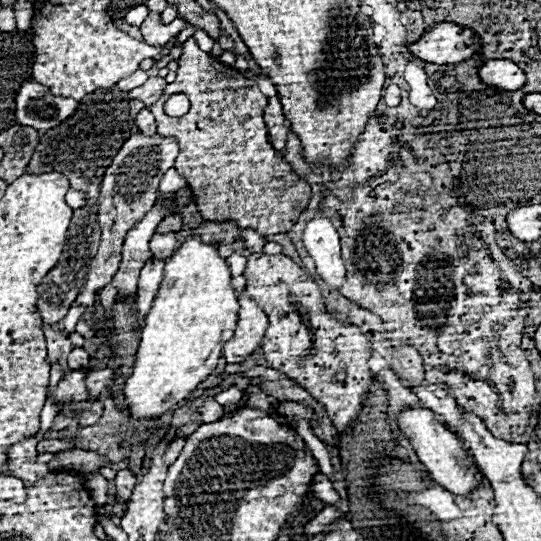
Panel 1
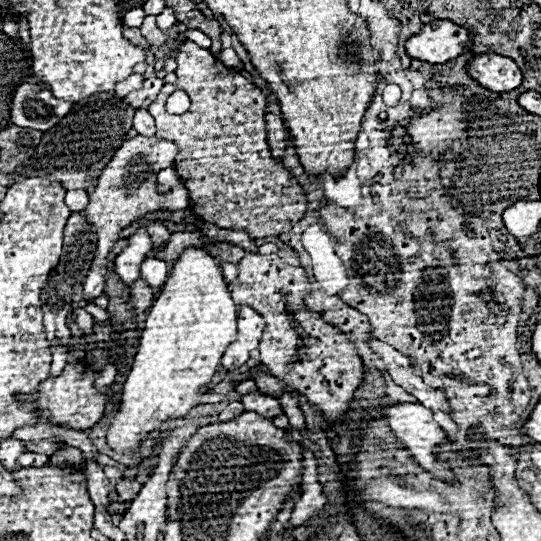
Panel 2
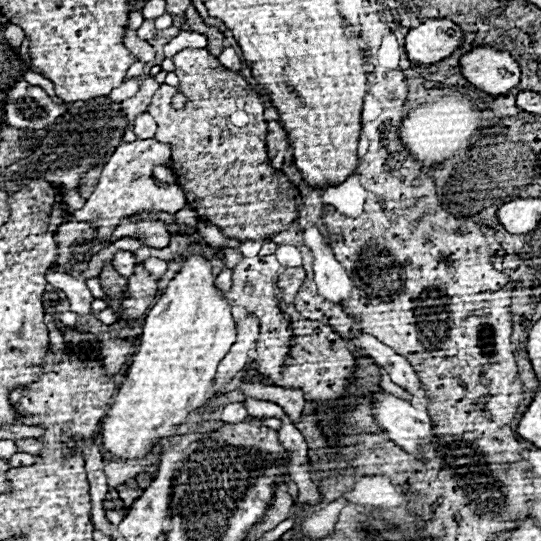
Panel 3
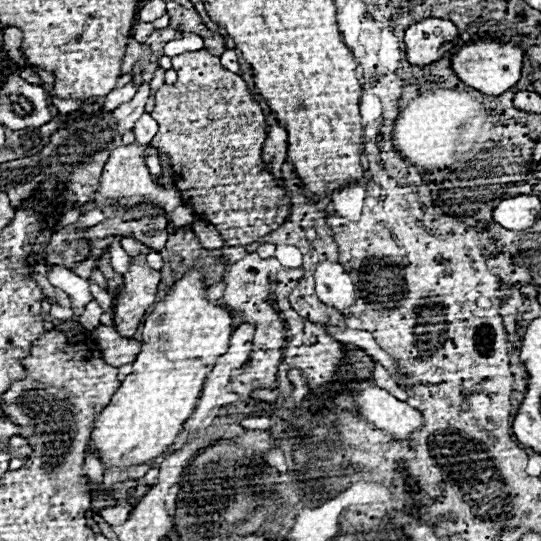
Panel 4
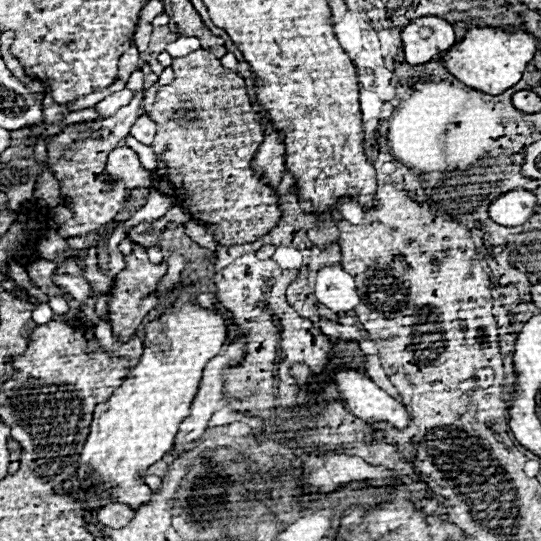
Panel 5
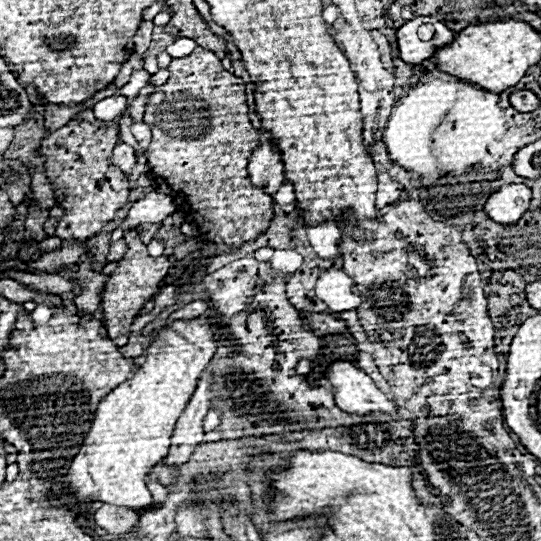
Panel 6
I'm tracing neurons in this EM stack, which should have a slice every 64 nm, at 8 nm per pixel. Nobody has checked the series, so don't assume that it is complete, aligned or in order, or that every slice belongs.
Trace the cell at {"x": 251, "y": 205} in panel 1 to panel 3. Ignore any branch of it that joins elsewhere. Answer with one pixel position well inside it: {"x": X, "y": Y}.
{"x": 224, "y": 164}

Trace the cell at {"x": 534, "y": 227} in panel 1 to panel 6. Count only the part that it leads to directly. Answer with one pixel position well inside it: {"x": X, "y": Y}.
{"x": 510, "y": 203}

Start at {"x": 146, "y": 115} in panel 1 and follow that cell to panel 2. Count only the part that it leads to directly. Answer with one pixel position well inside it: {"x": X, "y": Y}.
{"x": 144, "y": 123}

